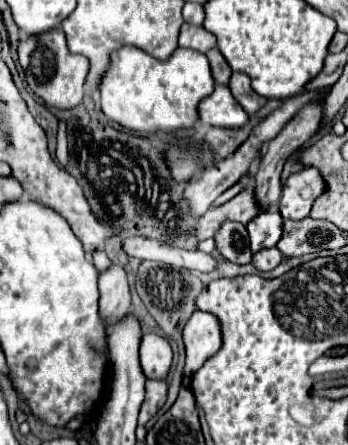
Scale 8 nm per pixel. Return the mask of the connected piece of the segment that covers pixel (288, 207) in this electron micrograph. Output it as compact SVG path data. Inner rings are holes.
M304 168L288 176L282 186L280 214L284 220L302 220L308 216L314 200L324 192L324 180L316 168Z

